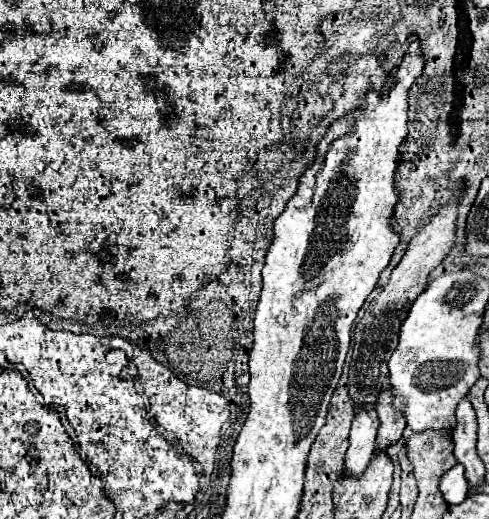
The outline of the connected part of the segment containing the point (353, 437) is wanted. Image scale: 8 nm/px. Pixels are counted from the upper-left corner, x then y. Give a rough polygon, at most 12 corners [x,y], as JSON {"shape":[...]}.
{"shape":[[376,409],[352,421],[346,471],[360,477],[376,449]]}

